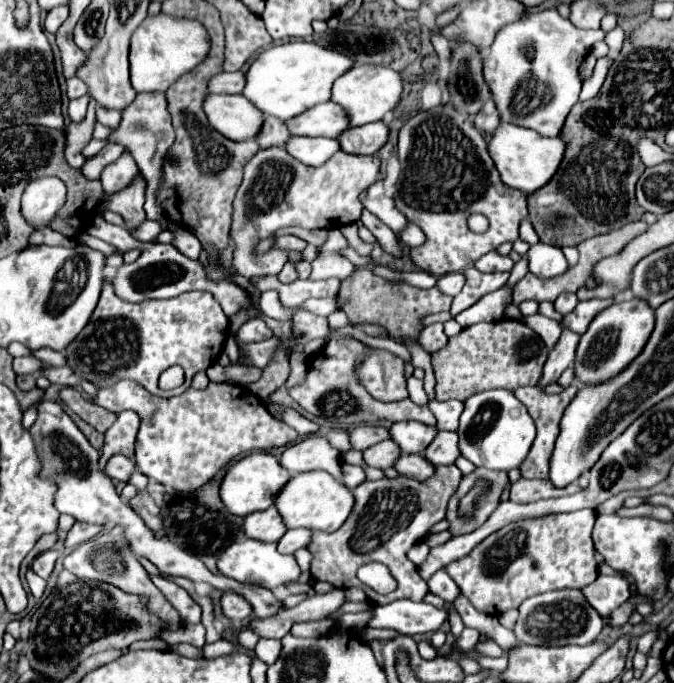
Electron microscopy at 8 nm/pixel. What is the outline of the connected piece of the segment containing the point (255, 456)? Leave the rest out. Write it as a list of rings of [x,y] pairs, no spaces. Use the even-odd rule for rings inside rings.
[[[253,452],[239,462],[235,462],[223,482],[221,482],[221,500],[227,506],[227,510],[235,516],[249,516],[251,512],[267,510],[275,504],[275,496],[279,494],[279,488],[291,480],[291,474],[279,464],[279,458],[267,452]]]

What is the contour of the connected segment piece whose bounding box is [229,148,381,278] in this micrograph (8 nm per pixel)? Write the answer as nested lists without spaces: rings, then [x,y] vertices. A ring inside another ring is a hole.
[[[285,148],[259,150],[245,166],[245,178],[233,202],[235,212],[229,238],[235,244],[235,270],[245,278],[277,276],[287,262],[287,254],[283,250],[271,248],[269,252],[259,256],[253,254],[253,248],[259,240],[269,238],[279,228],[301,226],[331,230],[357,222],[363,212],[359,194],[367,190],[375,180],[379,180],[379,168],[379,156],[357,156],[337,152],[329,162],[315,168],[299,164],[299,160],[291,158]]]

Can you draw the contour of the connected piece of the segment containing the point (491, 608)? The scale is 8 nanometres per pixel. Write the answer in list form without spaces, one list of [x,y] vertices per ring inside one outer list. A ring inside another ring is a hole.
[[[577,510],[559,516],[541,516],[519,520],[479,542],[467,556],[451,562],[445,570],[451,574],[461,592],[473,602],[473,606],[485,614],[501,614],[531,596],[563,590],[563,588],[585,588],[597,578],[597,560],[591,540],[595,524],[593,510]],[[495,556],[505,556],[501,562]],[[487,566],[495,566],[497,572],[487,574]]]

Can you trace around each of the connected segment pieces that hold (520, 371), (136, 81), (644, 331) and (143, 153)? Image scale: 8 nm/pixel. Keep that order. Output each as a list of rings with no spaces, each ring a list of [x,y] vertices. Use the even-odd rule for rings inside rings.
[[[499,320],[489,324],[475,324],[463,328],[457,336],[431,354],[431,364],[435,372],[435,398],[451,400],[447,396],[459,396],[453,400],[467,400],[471,394],[505,388],[515,390],[521,386],[537,386],[539,376],[543,376],[543,364],[549,356],[549,348],[543,340],[519,320]]]
[[[159,12],[157,16],[147,16],[143,20],[143,24],[131,36],[129,62],[131,62],[131,84],[133,84],[133,88],[137,92],[165,92],[169,86],[173,86],[179,80],[179,76],[191,72],[193,68],[197,68],[207,58],[209,46],[211,46],[211,42],[209,42],[207,30],[197,20],[175,18],[175,16],[167,16],[163,12]]]
[[[633,298],[627,302],[615,302],[607,310],[595,316],[595,320],[589,324],[587,332],[581,336],[581,342],[577,346],[575,356],[575,378],[585,384],[601,384],[601,380],[611,380],[611,376],[617,376],[617,372],[623,372],[635,356],[643,350],[647,344],[655,324],[655,314],[645,304],[645,300]]]
[[[137,94],[137,100],[122,111],[119,128],[107,139],[107,144],[123,144],[131,152],[131,156],[135,158],[135,162],[137,162],[137,166],[139,166],[139,170],[147,182],[147,188],[145,188],[147,220],[165,218],[165,212],[163,212],[163,206],[159,204],[157,194],[159,194],[159,188],[163,182],[165,154],[173,146],[173,142],[175,142],[175,130],[171,126],[171,116],[167,110],[165,94]]]

